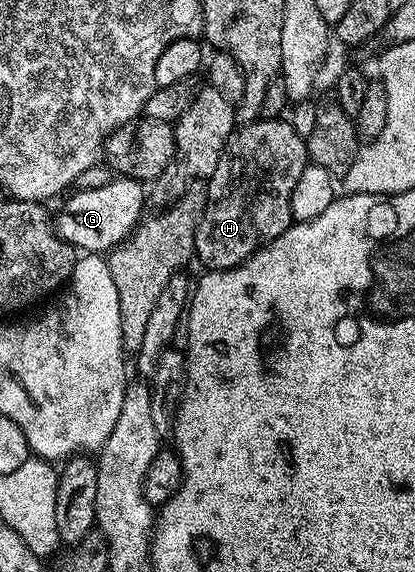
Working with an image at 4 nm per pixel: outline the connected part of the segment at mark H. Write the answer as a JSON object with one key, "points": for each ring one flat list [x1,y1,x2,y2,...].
{"points":[[260,119,236,128,228,139,216,170,206,182,207,209,196,231,195,257,208,270,244,265,258,249,277,239,293,224,291,200,294,188,309,164,306,140,287,119]]}

